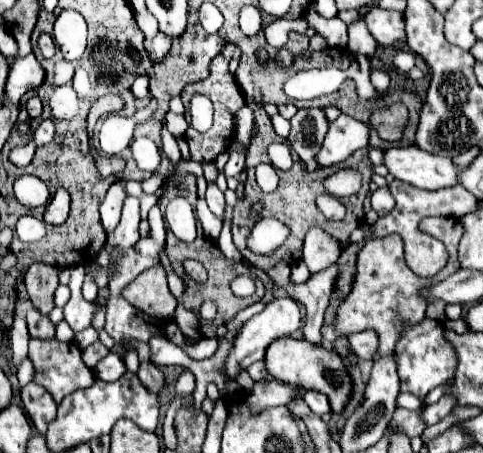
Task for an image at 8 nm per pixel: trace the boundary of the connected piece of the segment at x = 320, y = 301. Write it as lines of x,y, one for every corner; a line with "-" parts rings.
277,265
269,271
269,277
281,285
289,297
297,299
307,309
307,319
303,323
303,339
313,345
323,345
321,327
323,327
323,313
329,305
329,297
333,291
333,281
337,277
337,265
309,277
303,285
291,285
289,283
289,267

